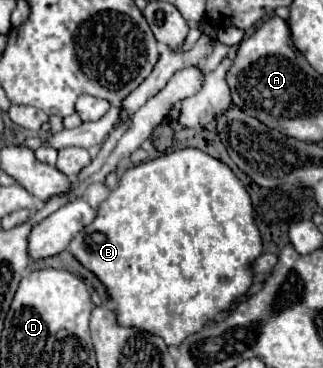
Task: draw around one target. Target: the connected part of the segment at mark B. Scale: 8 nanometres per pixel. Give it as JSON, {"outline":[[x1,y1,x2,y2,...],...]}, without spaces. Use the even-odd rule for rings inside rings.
{"outline":[[180,149,180,151,160,155,154,161,146,161,136,167,130,167,120,177,118,187,114,191,110,191,110,195,104,203,100,203,96,219,90,225,86,225,70,241,68,251,88,271,92,271,102,281,102,285,108,291,110,301,114,303,116,323,120,323,122,327,136,327,140,331,152,331,152,335,160,335,164,339,164,343,168,343,168,347,178,347,188,335,200,331,200,327,204,327,208,321,212,321,220,311,226,311,238,295,248,291,248,287,252,285,252,263,262,253,262,239,254,225,254,209,250,203,250,195,246,193,246,189,238,181,238,177,230,171,230,167,226,167,222,161,202,153,200,149]]}

